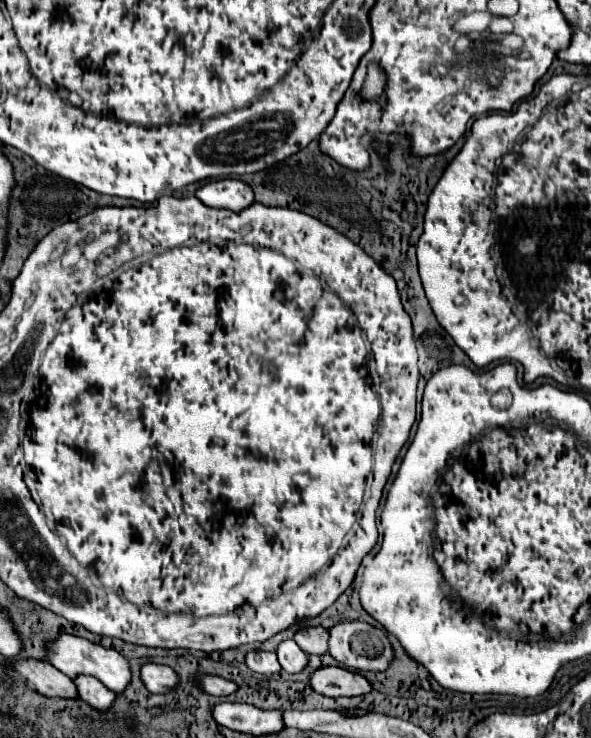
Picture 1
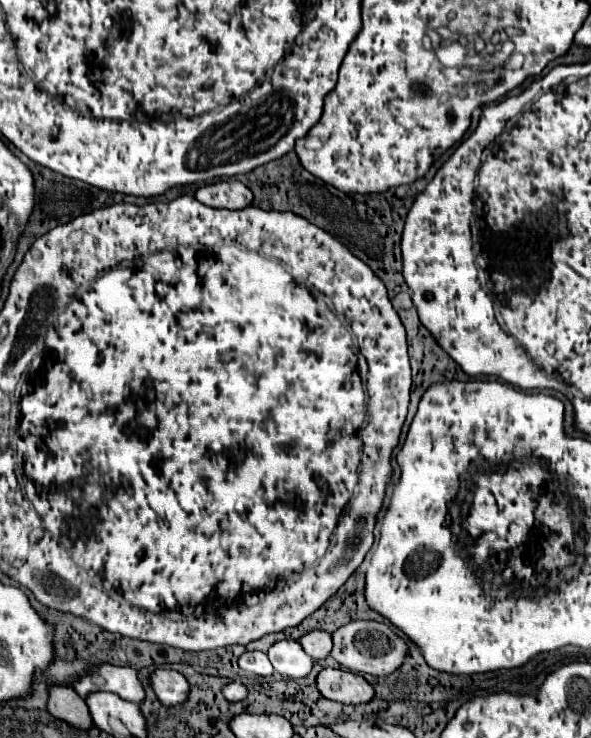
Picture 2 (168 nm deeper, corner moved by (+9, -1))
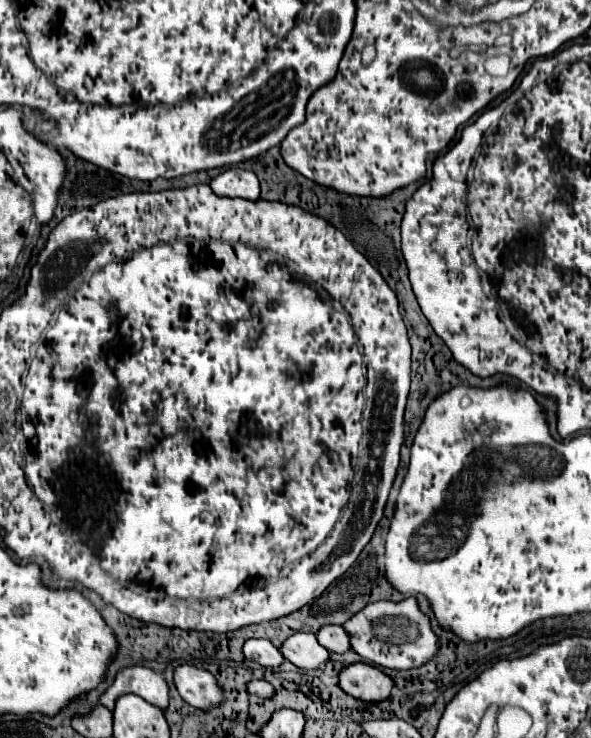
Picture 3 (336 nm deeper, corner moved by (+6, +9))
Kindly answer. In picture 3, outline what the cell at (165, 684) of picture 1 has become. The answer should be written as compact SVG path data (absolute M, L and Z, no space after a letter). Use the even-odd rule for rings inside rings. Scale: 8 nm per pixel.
M180 665L174 671L174 683L180 697L200 711L220 707L224 701L222 687L218 685L216 677L206 669L194 665Z

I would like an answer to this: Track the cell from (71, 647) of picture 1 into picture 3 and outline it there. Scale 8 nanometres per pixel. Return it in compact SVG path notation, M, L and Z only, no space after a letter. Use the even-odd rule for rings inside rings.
M126 667L116 675L114 685L102 695L100 703L104 707L108 707L110 711L116 705L116 699L122 695L140 695L144 701L148 701L150 705L166 711L168 709L168 683L164 679L164 675L154 673L152 669L146 667Z

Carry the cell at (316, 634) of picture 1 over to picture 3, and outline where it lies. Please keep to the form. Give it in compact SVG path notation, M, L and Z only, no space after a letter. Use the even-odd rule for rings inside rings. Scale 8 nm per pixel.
M326 625L318 631L318 641L332 653L346 653L350 649L350 635L340 625Z

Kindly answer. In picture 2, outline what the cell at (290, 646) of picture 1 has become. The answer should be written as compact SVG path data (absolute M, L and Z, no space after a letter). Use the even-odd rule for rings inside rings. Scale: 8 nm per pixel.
M277 641L269 647L269 659L277 673L287 675L291 679L301 679L311 673L313 659L301 649L297 641Z

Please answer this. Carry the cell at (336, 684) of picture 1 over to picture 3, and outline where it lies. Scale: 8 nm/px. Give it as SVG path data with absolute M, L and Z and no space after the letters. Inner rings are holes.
M354 663L342 669L340 687L360 701L380 703L390 697L394 681L374 665Z

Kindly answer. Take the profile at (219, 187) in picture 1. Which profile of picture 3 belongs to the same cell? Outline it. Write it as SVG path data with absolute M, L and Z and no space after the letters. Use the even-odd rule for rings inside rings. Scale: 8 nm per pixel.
M228 169L210 183L216 195L226 197L242 197L242 199L258 199L260 197L260 183L252 171L246 169Z

